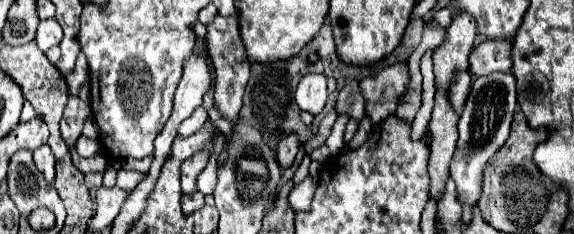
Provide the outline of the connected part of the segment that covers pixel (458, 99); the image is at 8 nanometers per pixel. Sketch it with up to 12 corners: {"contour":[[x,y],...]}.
{"contour":[[456,71],[448,89],[452,109],[460,113],[464,107],[470,79],[468,71]]}

